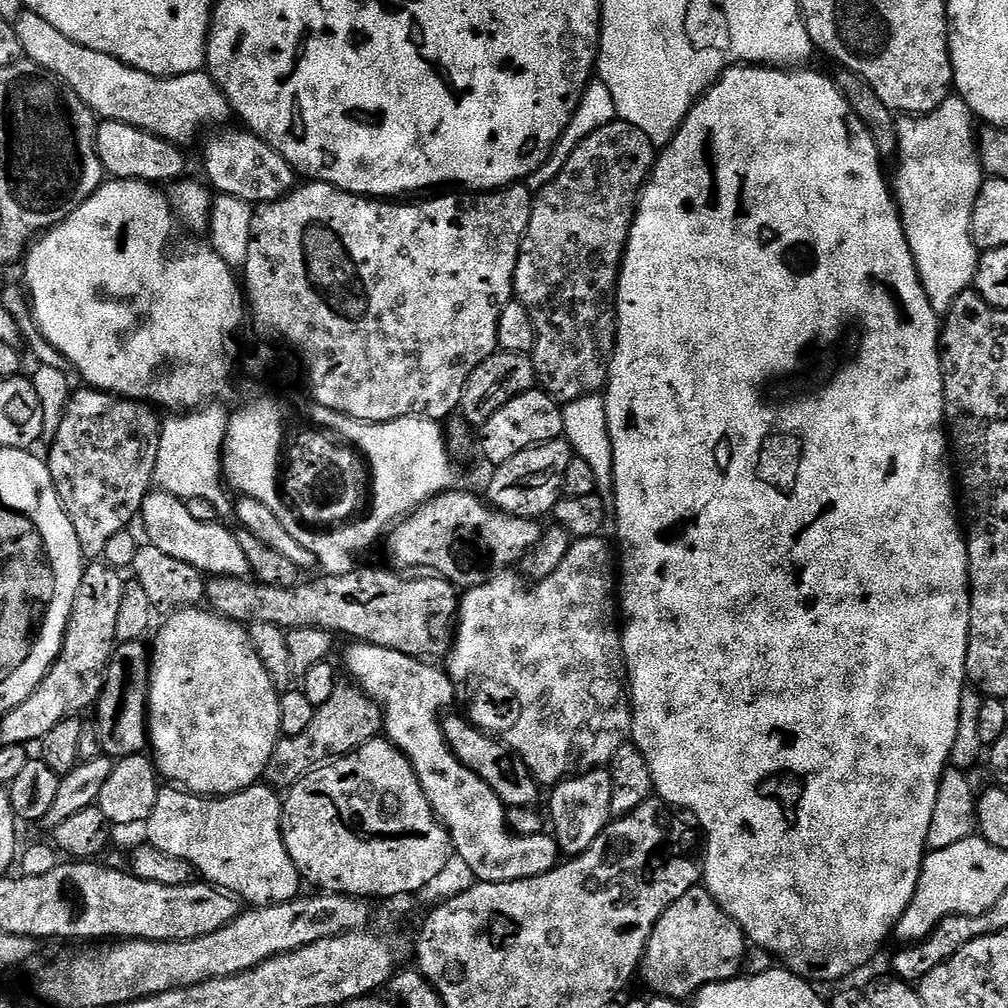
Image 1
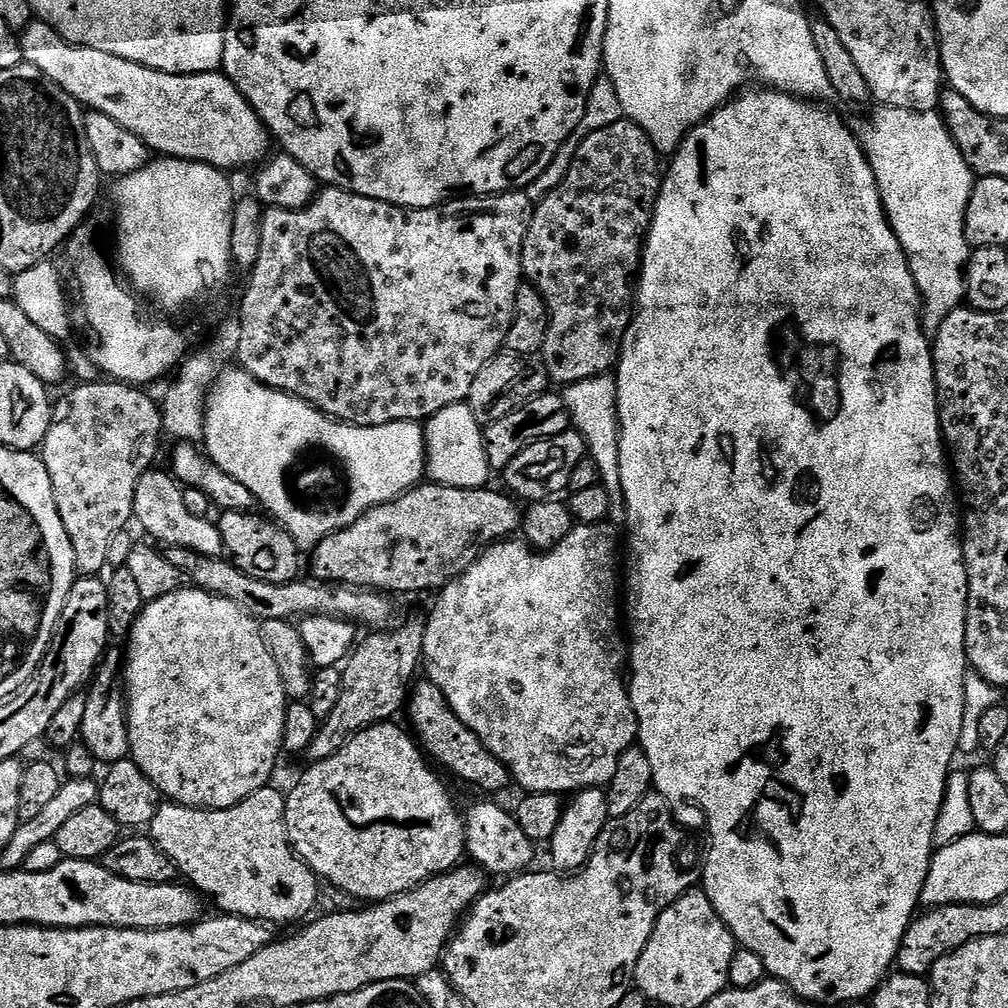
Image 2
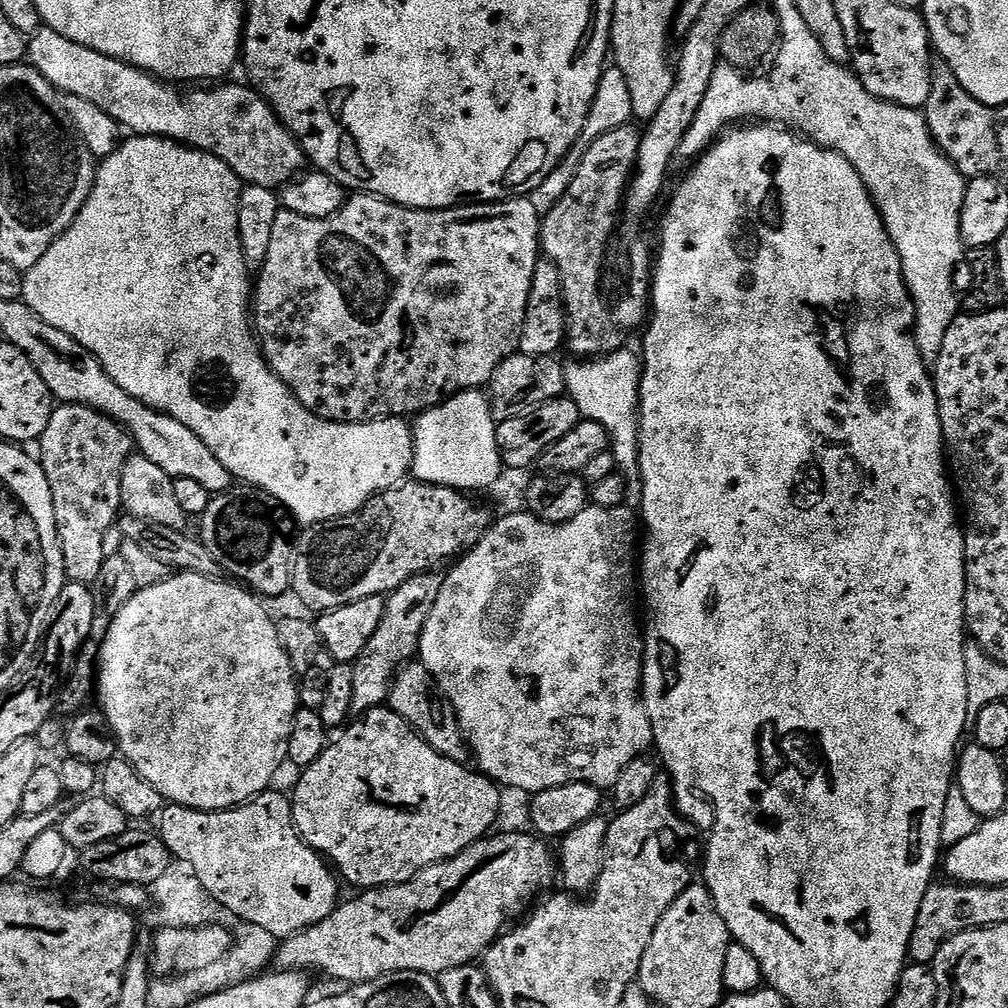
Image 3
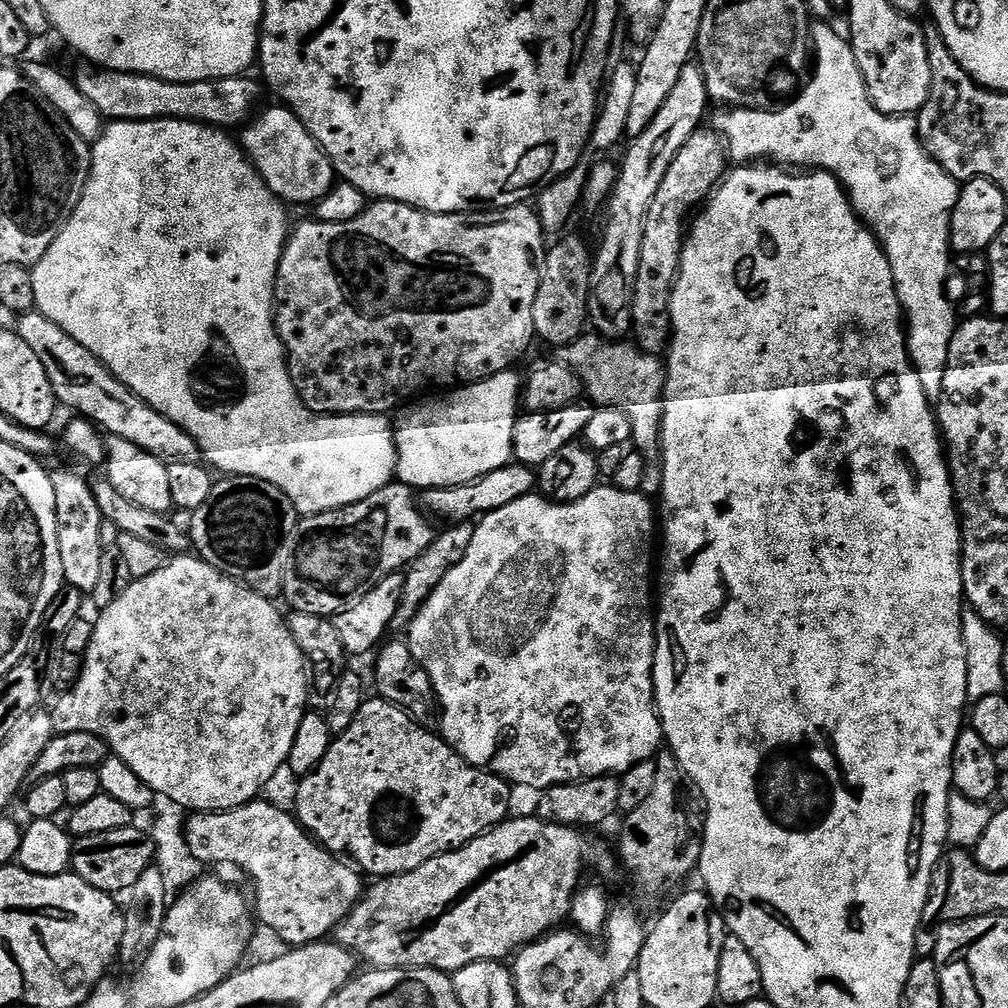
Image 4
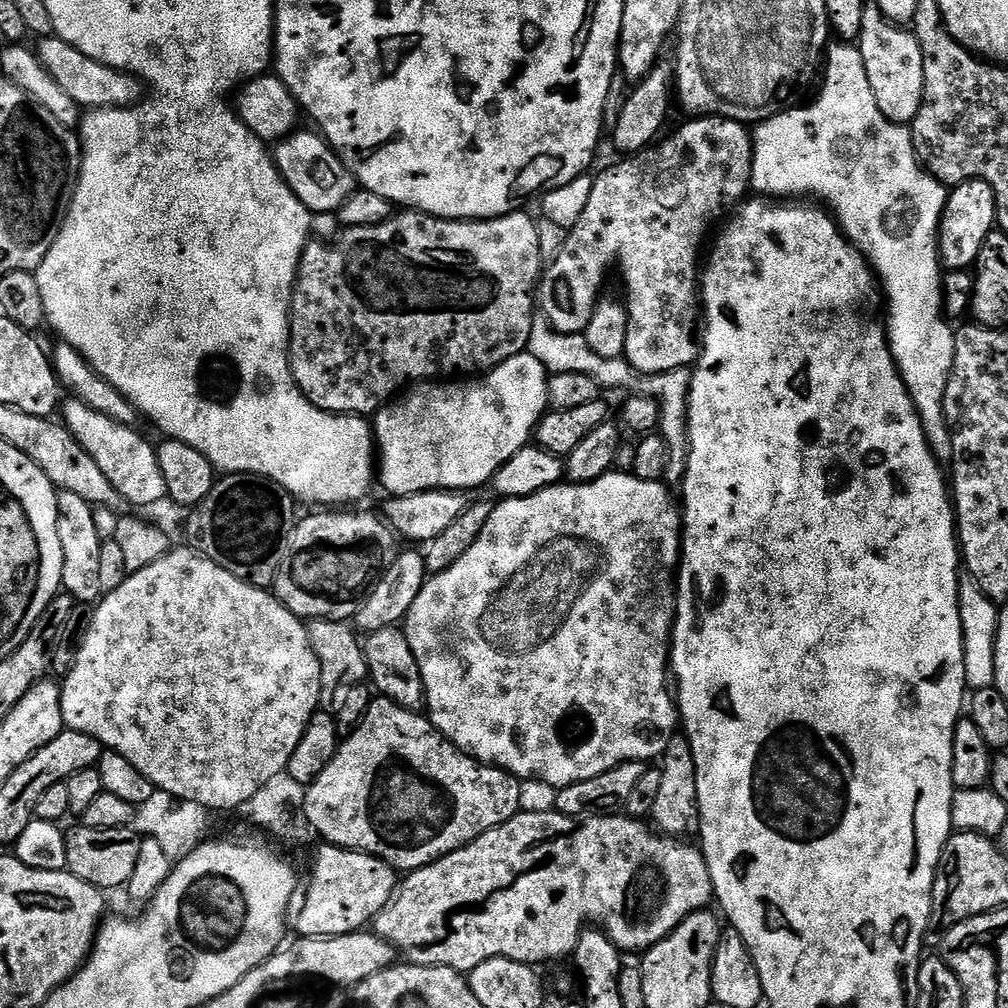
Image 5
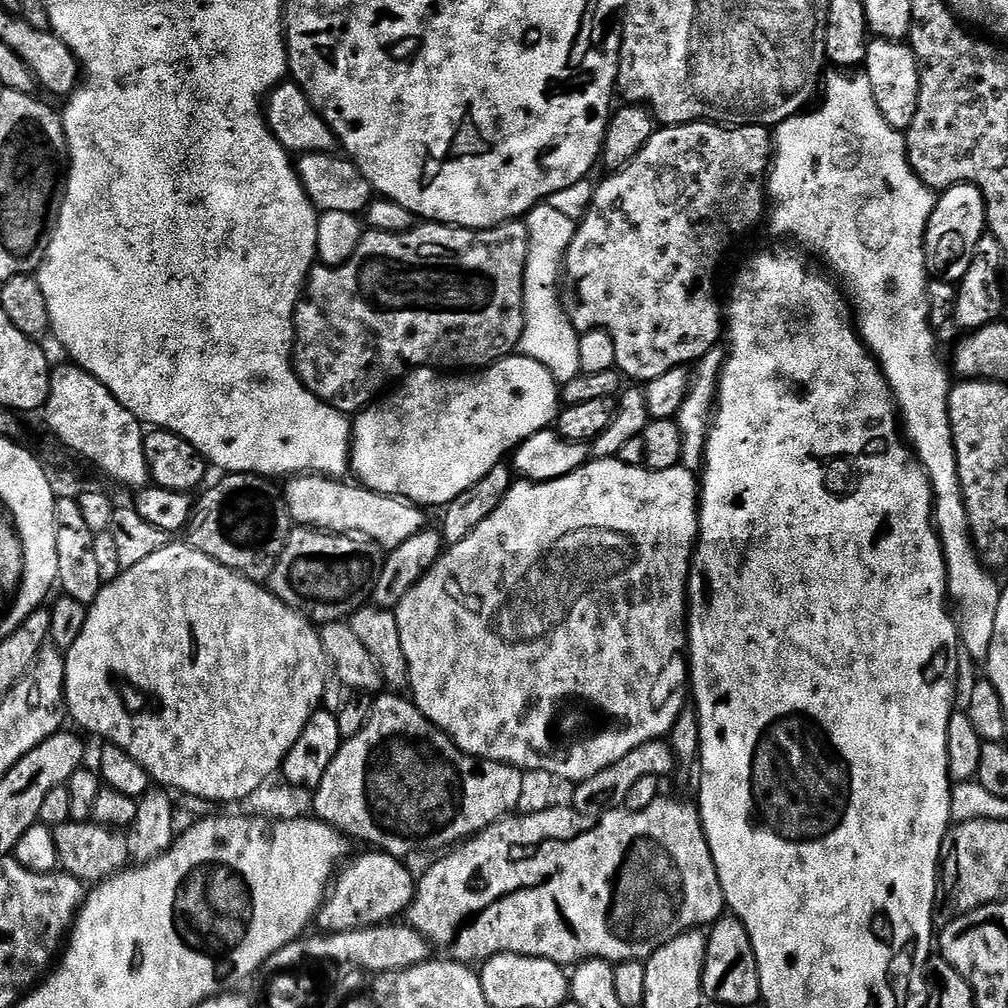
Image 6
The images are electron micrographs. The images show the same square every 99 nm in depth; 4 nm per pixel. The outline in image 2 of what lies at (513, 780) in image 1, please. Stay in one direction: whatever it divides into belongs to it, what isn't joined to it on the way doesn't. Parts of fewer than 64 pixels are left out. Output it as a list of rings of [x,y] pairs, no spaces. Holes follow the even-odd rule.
[[[427,678],[421,680],[421,684],[419,681],[411,689],[406,712],[407,715],[412,715],[412,724],[416,727],[417,732],[415,735],[422,745],[423,751],[445,773],[453,772],[458,779],[465,780],[466,783],[473,784],[474,787],[481,788],[484,792],[495,794],[509,787],[510,777],[507,766],[498,758],[494,758],[494,754],[490,754],[490,750],[486,750],[486,746],[478,738],[478,734],[474,734],[474,730],[467,728],[458,718],[458,714],[454,714],[446,694],[442,694],[439,686]]]

